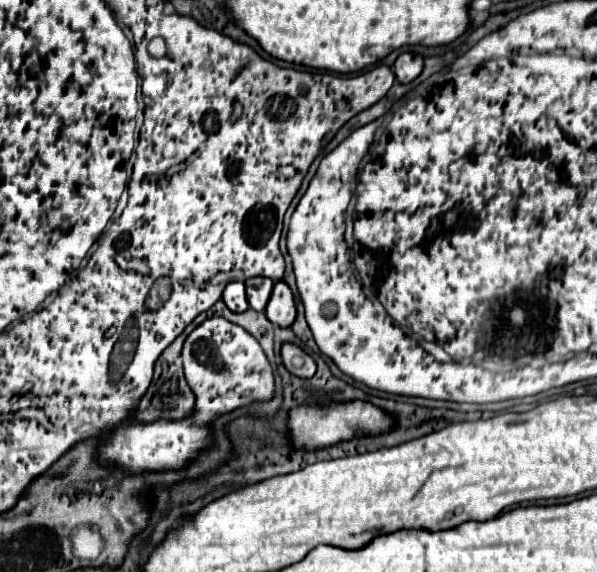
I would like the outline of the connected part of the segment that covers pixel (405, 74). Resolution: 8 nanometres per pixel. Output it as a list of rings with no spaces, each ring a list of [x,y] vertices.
[[[402,53],[396,63],[394,63],[394,73],[396,73],[396,79],[406,85],[406,83],[412,83],[420,73],[422,73],[422,57],[420,55],[414,55],[414,53]]]

